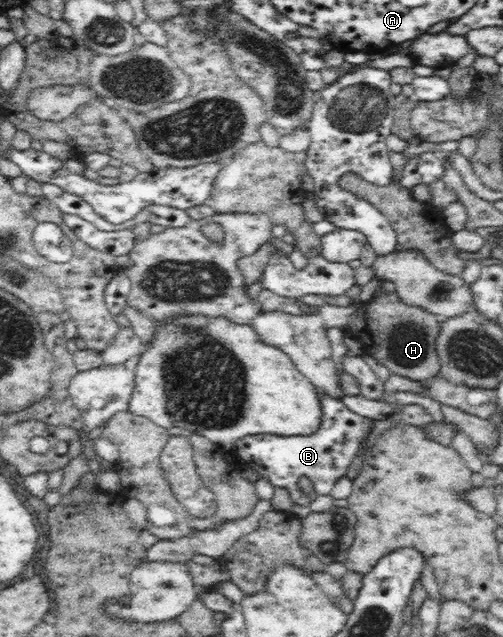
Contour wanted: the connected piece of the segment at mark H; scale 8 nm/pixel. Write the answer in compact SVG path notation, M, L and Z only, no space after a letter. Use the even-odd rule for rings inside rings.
M368 301L358 305L357 316L350 321L348 333L361 342L364 353L385 365L393 374L422 382L438 375L441 361L435 339L440 331L440 317L419 306L401 301Z

